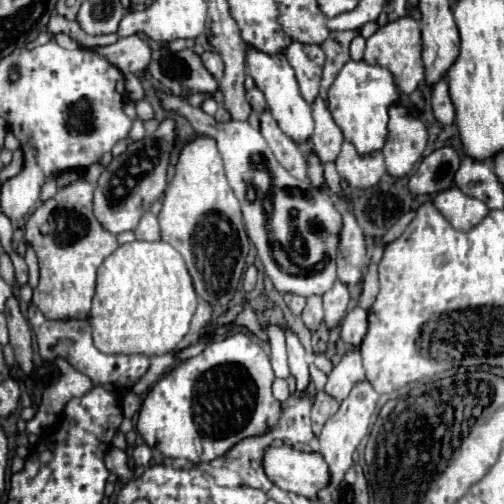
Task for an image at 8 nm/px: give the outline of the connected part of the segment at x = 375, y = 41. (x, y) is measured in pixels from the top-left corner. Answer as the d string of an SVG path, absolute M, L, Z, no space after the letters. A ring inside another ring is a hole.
M398 18L394 22L388 22L382 26L378 32L374 32L366 40L366 52L364 52L364 62L366 64L378 64L382 68L388 68L392 72L394 84L402 94L412 94L416 86L424 80L424 64L420 58L422 52L422 40L420 40L420 24L410 18Z

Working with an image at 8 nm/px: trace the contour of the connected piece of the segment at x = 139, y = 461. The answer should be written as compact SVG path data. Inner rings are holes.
M146 444L136 446L134 452L132 452L132 460L134 460L136 466L148 466L150 458L152 458L152 452L150 452L150 448Z

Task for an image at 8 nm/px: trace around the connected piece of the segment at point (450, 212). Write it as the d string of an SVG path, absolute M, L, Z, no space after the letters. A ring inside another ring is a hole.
M456 186L448 188L444 192L438 192L432 200L440 214L456 228L456 230L468 230L480 224L484 216L488 216L488 206L482 200L470 198L462 194Z

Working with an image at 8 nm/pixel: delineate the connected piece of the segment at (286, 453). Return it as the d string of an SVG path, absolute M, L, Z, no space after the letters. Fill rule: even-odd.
M270 446L266 450L264 456L264 470L266 476L282 490L292 492L292 494L300 494L308 500L316 500L320 488L324 488L324 484L328 484L328 464L320 454L314 452L300 452L292 446Z

